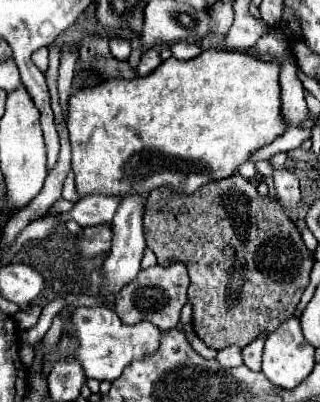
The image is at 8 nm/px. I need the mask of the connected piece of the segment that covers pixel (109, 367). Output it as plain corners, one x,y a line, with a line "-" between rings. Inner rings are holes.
99,304
93,308
77,308
73,312
73,324
75,324
77,340
79,340
77,358
81,360
87,378
111,382
117,376
121,376
121,372
129,368
133,360
143,360
159,352
161,330
157,326
153,326
147,320
141,320
133,326
125,324
115,314
115,310
109,308
107,304

